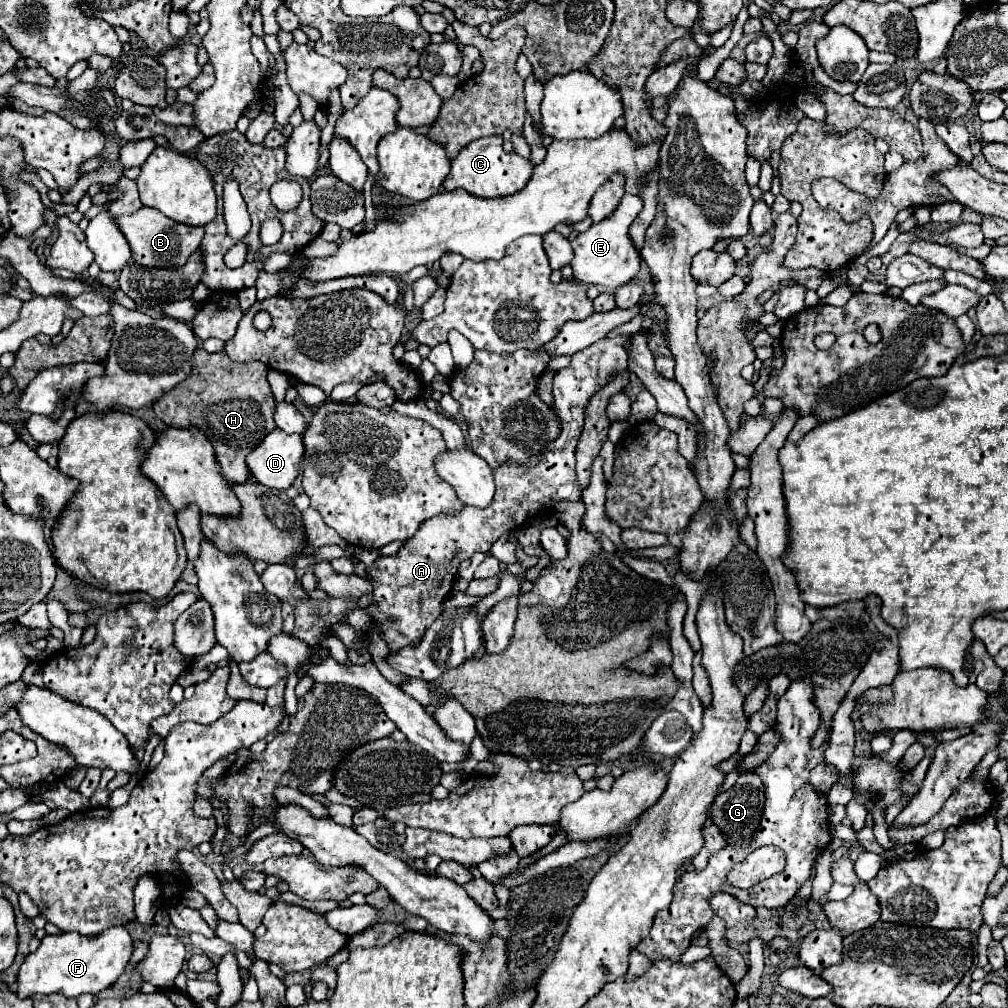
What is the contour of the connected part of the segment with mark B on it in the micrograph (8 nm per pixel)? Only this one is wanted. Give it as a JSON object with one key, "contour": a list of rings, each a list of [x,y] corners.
{"contour":[[[140,208],[136,214],[120,216],[116,220],[118,220],[118,226],[122,228],[122,234],[126,236],[128,244],[132,248],[136,264],[140,264],[140,266],[178,268],[178,266],[186,264],[188,256],[194,252],[194,248],[200,246],[202,236],[204,236],[204,228],[178,224],[152,208]]]}

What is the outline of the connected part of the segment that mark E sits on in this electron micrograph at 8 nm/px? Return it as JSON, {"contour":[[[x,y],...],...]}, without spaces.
{"contour":[[[624,194],[618,208],[604,220],[592,224],[586,232],[578,234],[572,240],[574,258],[570,262],[574,280],[582,284],[594,284],[594,286],[606,286],[606,288],[618,288],[626,282],[630,282],[636,272],[640,270],[640,254],[636,252],[634,244],[630,244],[628,228],[642,210],[642,200],[634,194]]]}

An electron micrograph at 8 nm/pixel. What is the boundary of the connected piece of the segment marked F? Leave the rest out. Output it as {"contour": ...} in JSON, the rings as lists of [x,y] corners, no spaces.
{"contour":[[[114,926],[96,936],[80,936],[78,932],[60,932],[56,936],[46,934],[36,952],[28,954],[18,972],[18,998],[30,998],[32,994],[62,994],[78,998],[80,994],[98,994],[110,988],[124,972],[132,952],[132,938],[124,926]]]}

